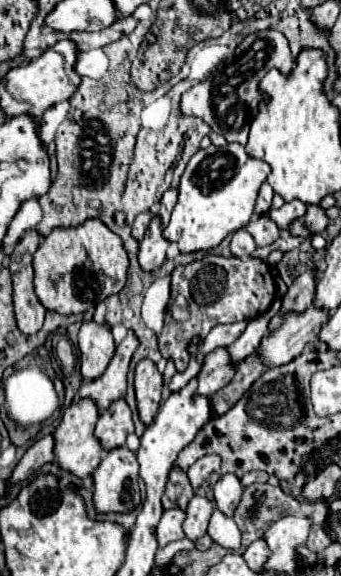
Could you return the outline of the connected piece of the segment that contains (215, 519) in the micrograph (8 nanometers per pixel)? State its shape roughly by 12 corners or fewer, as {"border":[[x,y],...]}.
{"border":[[219,510],[207,534],[227,550],[241,548],[241,532],[233,518]]}

